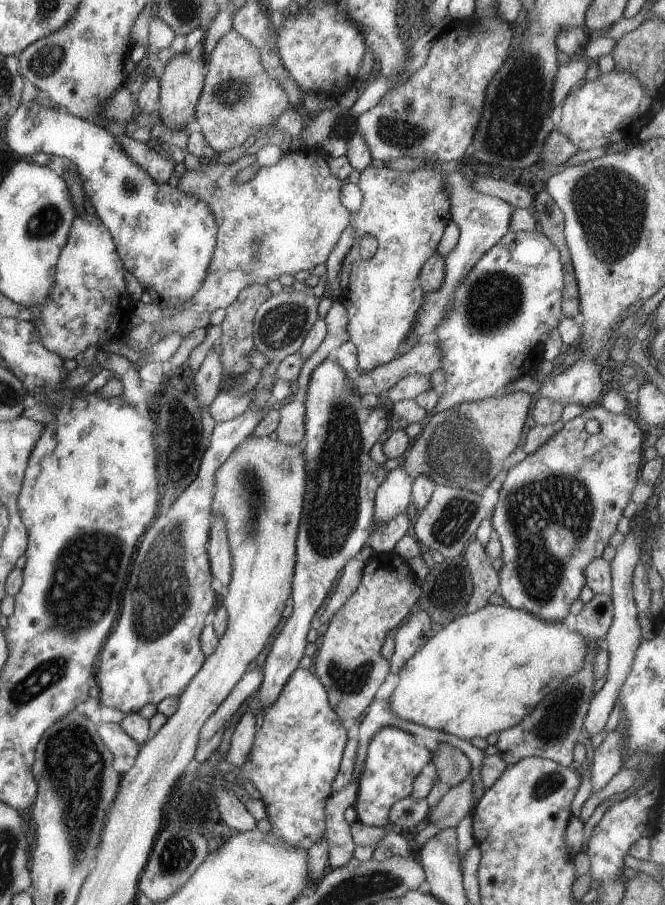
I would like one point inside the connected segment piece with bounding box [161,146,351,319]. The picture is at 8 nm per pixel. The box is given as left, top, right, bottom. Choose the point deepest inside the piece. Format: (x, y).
(288, 219)

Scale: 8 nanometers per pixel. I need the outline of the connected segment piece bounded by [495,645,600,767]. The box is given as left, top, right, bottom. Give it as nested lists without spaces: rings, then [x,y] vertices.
[[[593,645],[593,655],[587,664],[564,681],[558,689],[547,694],[530,714],[527,714],[516,726],[498,733],[495,744],[498,749],[497,755],[508,765],[513,765],[526,757],[542,757],[565,767],[575,766],[574,746],[581,740],[583,720],[594,696],[592,685],[595,680],[592,671],[598,647],[600,646]]]

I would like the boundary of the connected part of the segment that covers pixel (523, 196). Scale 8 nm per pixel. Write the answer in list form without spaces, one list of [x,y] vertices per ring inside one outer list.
[[[491,177],[477,178],[473,182],[474,189],[484,195],[497,197],[512,207],[525,207],[531,209],[534,200],[520,185],[508,184],[504,180],[494,180]]]

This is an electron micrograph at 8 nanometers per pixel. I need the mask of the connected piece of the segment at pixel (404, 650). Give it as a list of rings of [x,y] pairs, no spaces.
[[[415,609],[414,612],[393,632],[395,647],[389,660],[389,672],[398,674],[406,661],[412,658],[432,638],[432,620],[428,612]]]

